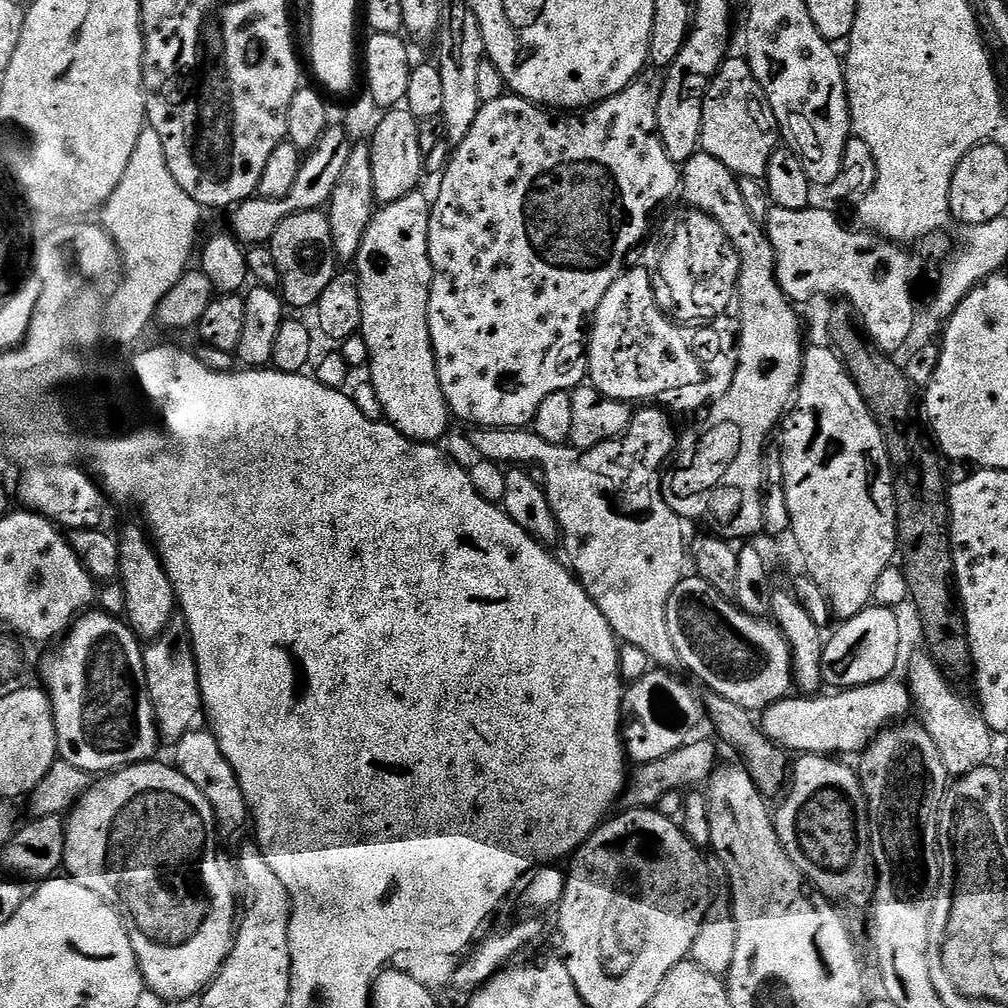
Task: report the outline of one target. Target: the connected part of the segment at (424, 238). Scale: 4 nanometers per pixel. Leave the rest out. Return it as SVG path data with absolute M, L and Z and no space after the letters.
M423 191L411 192L408 196L398 198L394 202L377 207L369 223L369 228L362 238L361 248L354 259L354 271L356 277L360 279L360 293L362 294L362 322L360 324L359 335L363 336L366 346L369 348L370 369L372 376L370 383L378 394L378 402L382 402L384 420L389 424L395 424L396 429L404 436L409 436L412 440L421 442L440 442L440 439L448 432L448 420L450 413L448 403L442 394L442 382L438 382L438 370L436 369L436 359L432 349L432 339L430 338L430 326L428 325L428 303L430 302L430 290L432 289L432 263L430 262L430 250L428 249L428 227L432 217L429 197L423 196Z

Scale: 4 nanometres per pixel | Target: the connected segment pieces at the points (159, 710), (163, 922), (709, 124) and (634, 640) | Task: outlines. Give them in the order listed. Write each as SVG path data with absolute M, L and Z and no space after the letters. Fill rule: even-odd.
M187 623L169 624L163 634L149 643L144 648L144 665L161 741L165 745L175 746L185 734L197 727L196 719L201 719L204 710L198 662L196 652L192 649L192 635L188 632Z
M141 762L129 764L126 768L117 768L116 771L107 773L103 778L91 785L88 791L81 797L79 803L66 816L64 829L64 863L67 875L78 881L86 890L94 890L107 904L112 905L121 916L124 917L128 933L134 946L136 961L140 963L140 972L144 976L144 983L152 988L164 1000L188 1000L199 997L204 989L216 979L220 973L220 967L224 965L224 959L232 948L234 939L234 925L238 920L238 908L236 912L236 892L238 896L238 872L228 860L220 857L219 840L222 839L218 831L216 815L206 802L202 790L190 782L188 776L183 776L179 768L168 764L156 764L157 762Z
M743 55L734 56L725 59L719 70L716 71L716 75L707 81L708 93L703 93L702 96L704 105L702 106L700 148L706 154L710 154L710 158L718 158L718 162L722 162L722 166L726 166L738 178L745 176L763 181L768 174L770 158L782 144L780 123L778 118L774 118L774 110L758 82L758 78L754 78L747 59Z
M527 427L482 428L475 429L473 433L472 444L479 459L492 460L501 466L537 464L544 471L544 490L548 493L548 501L556 516L562 540L564 536L564 548L568 551L567 563L586 594L590 594L594 606L602 610L606 622L610 622L617 637L630 646L641 647L646 652L646 658L650 658L656 668L679 669L681 662L678 650L674 650L674 642L670 639L668 603L670 594L674 594L678 582L685 575L686 540L684 544L685 525L680 517L668 516L671 506L664 508L667 502L656 504L656 508L648 512L648 520L640 520L640 524L636 524L636 520L624 520L624 516L616 516L616 512L612 512L612 504L608 504L610 483L601 480L601 476L592 475L592 472L584 472L584 468L576 464L576 456L572 456L572 447L568 444L546 442L546 438L538 438L538 434Z

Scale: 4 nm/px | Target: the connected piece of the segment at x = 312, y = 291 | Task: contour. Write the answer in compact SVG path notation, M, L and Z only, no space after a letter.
M327 211L296 212L286 217L278 226L278 230L274 230L270 247L280 275L278 288L285 305L289 309L315 309L322 298L322 290L330 286L338 271L338 259Z

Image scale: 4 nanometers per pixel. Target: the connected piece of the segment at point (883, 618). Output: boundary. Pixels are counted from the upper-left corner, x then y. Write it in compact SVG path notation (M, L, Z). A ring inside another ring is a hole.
M877 604L864 608L854 618L843 621L825 643L822 682L843 690L889 679L899 667L899 627L895 609Z

